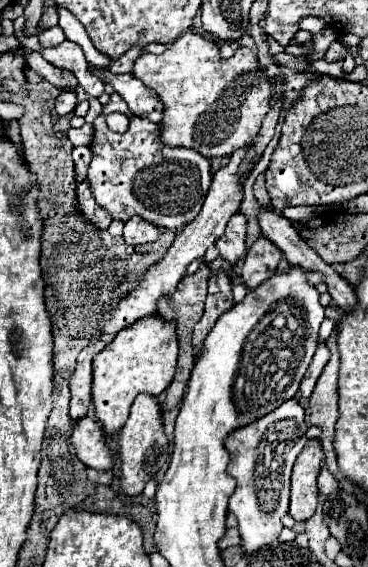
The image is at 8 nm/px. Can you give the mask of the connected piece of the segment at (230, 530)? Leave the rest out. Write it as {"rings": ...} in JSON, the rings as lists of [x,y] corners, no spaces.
{"rings":[[[229,513],[229,515],[227,515],[227,521],[225,521],[225,525],[227,525],[227,531],[225,531],[223,539],[217,543],[217,545],[219,545],[219,549],[227,549],[227,547],[231,547],[231,545],[237,545],[237,543],[239,543],[237,519],[235,519],[235,515],[233,515],[233,513]]]}

